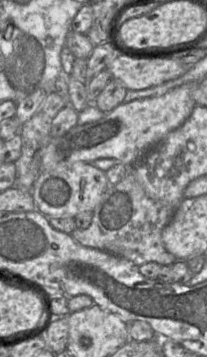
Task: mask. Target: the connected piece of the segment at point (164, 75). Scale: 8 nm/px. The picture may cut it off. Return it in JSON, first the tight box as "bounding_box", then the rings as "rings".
{"bounding_box":[107,54,188,90],"rings":[[[118,54],[107,66],[112,79],[122,83],[127,90],[161,85],[180,77],[188,68],[170,58],[138,59]]]}

